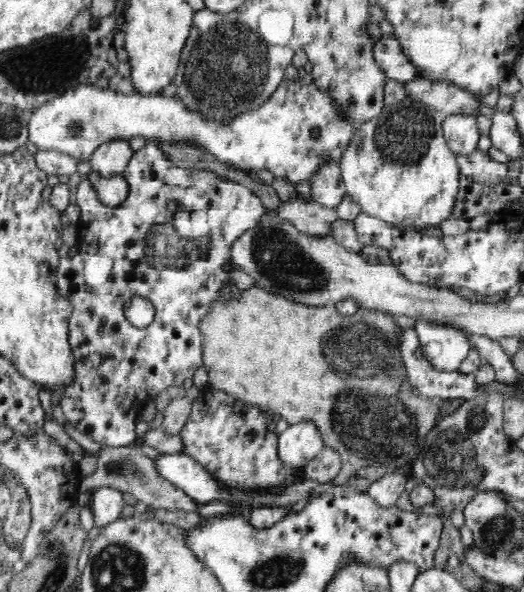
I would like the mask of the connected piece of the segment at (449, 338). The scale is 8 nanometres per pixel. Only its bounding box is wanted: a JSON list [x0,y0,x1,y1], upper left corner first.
[415,322,471,373]

